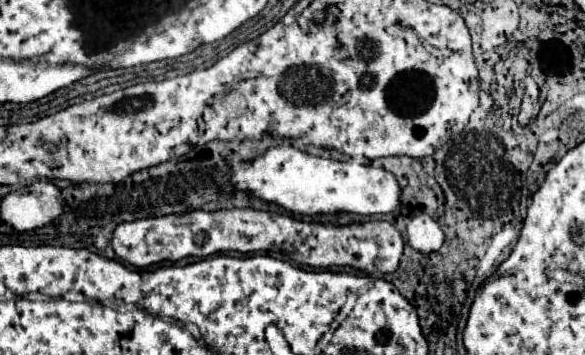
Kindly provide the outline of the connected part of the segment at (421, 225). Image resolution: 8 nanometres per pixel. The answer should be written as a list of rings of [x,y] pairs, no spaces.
[[[418,213],[408,225],[408,243],[420,253],[432,253],[442,247],[444,233],[432,217],[428,217],[426,213]]]

